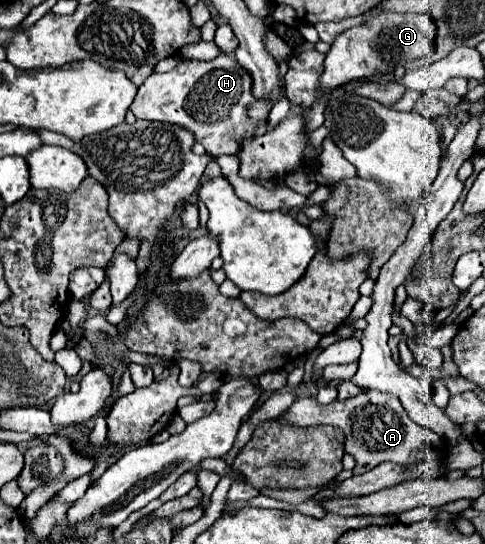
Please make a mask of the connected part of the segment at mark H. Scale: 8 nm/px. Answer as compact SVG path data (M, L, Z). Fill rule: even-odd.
M218 55L212 61L184 59L168 73L150 75L138 87L138 95L130 105L138 119L186 127L210 157L234 155L238 153L238 139L264 135L270 109L270 99L256 99L252 95L252 77L234 55Z

